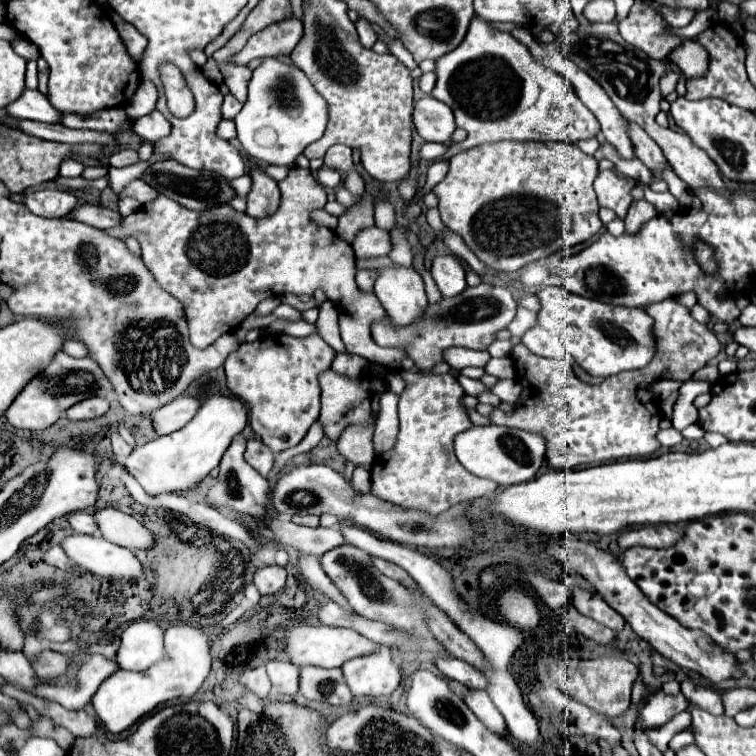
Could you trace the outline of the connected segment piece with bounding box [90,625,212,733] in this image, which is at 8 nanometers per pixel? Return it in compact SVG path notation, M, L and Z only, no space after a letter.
M190 625L168 627L164 633L164 649L166 649L166 659L162 659L160 663L154 663L148 671L132 673L132 671L118 669L100 683L90 703L96 711L98 721L106 727L106 731L122 733L128 727L132 727L142 715L158 707L160 703L178 699L178 697L188 701L200 689L212 665L210 643L206 633Z

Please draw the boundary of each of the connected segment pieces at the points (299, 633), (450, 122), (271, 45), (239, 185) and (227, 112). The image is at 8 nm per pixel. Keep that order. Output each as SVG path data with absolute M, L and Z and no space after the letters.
M300 625L300 627L292 627L286 633L286 655L288 661L292 661L294 665L302 667L302 665L318 665L318 667L342 667L348 659L354 657L364 657L364 655L372 655L372 651L376 651L378 643L372 643L370 639L366 639L364 635L352 631L352 629L340 629L340 627L328 627L328 625Z
M422 97L414 107L414 127L424 141L448 143L456 129L452 109L434 97Z
M296 17L282 19L280 23L272 23L264 31L258 31L248 39L244 49L232 57L232 63L248 65L252 59L260 59L266 55L272 57L288 57L302 37L302 23Z
M242 175L242 177L230 181L230 187L236 191L238 197L246 197L246 193L250 191L250 185L252 185L252 179L248 175Z
M228 93L226 97L224 97L224 105L222 105L222 117L224 119L234 119L236 115L238 115L238 111L242 109L242 103L232 95L232 93Z

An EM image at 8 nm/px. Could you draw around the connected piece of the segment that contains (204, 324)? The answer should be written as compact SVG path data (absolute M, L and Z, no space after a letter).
M292 167L288 177L280 181L278 187L282 193L280 207L264 219L256 219L246 213L234 211L230 205L212 207L212 211L188 211L186 207L180 207L180 203L164 195L158 195L158 199L154 199L152 203L146 203L132 215L124 217L124 225L112 231L126 231L126 237L138 239L142 247L144 265L148 267L148 271L152 271L156 283L160 283L164 291L180 299L180 303L184 305L188 329L190 329L190 341L198 349L212 345L222 333L234 331L256 309L256 305L270 295L294 293L294 295L312 297L316 289L322 289L328 301L340 305L338 324L346 351L356 353L368 359L370 363L384 365L388 369L400 369L400 359L404 357L404 353L400 349L378 347L370 337L372 321L384 319L386 311L374 293L358 289L354 281L356 267L354 267L352 247L346 241L338 239L332 229L328 227L322 229L318 223L312 223L310 213L326 205L324 187L312 177L308 169L302 167Z

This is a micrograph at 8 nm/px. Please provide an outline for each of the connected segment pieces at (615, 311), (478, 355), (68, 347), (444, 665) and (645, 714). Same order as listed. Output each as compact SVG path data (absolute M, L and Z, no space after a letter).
M544 287L540 289L538 293L538 299L540 299L540 313L538 313L538 325L540 327L546 327L562 337L568 337L570 339L570 349L572 349L572 355L574 359L578 359L578 365L594 375L594 377L610 377L610 375L616 375L620 371L628 371L628 369L642 369L644 365L648 365L654 355L656 355L656 337L654 337L654 331L652 331L652 317L640 309L640 307L634 307L634 309L626 309L626 307L608 307L604 303L598 303L598 301L590 301L586 297L580 297L580 295L574 295L574 293L568 293L564 287Z
M452 347L452 349L444 351L444 359L446 359L446 363L450 363L452 369L460 371L464 367L486 367L490 353L464 349L464 347Z
M66 337L62 349L64 349L68 355L74 355L74 357L84 357L84 355L88 353L86 347L84 347L80 341L74 341L72 337Z
M436 657L434 665L446 679L458 681L470 689L486 689L488 687L488 679L478 669L474 669L472 665L460 661L456 657Z
M656 691L646 707L642 709L642 727L656 727L666 723L670 717L674 717L680 711L686 711L690 707L688 699L678 693L678 695L666 695L664 691Z

